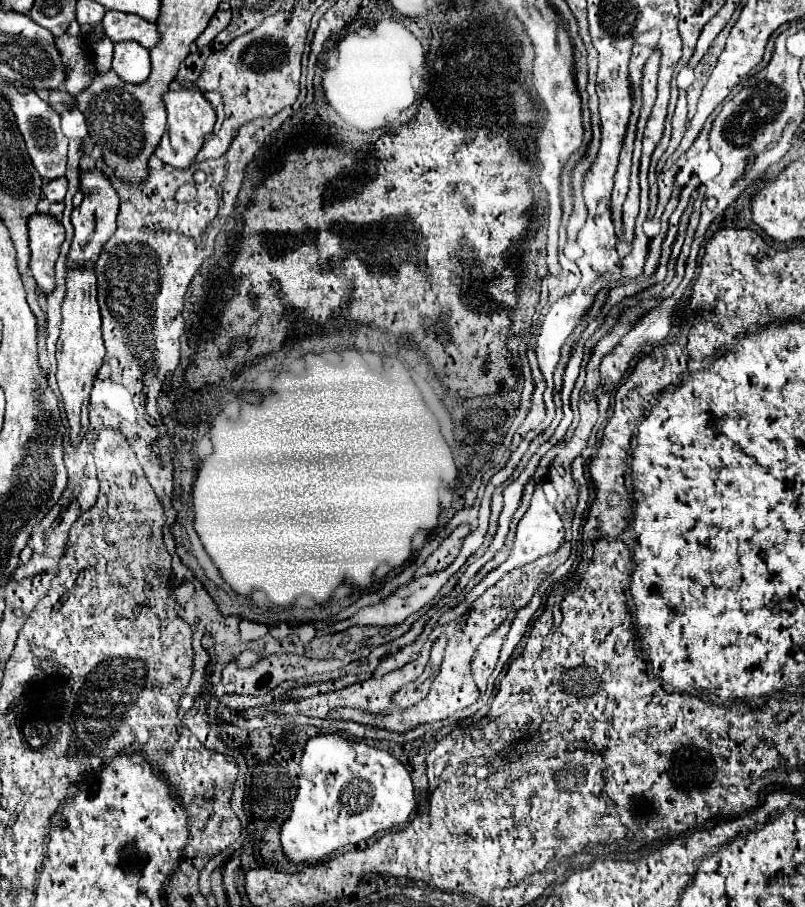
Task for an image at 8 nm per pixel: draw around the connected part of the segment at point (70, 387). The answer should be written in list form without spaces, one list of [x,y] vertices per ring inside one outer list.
[[[91,266],[79,268],[79,270],[67,270],[67,294],[61,306],[63,324],[61,324],[61,336],[57,342],[57,384],[59,392],[63,396],[67,420],[69,420],[69,440],[73,446],[77,446],[87,428],[89,428],[89,394],[93,388],[95,374],[99,372],[103,358],[105,358],[105,346],[101,338],[101,316],[99,316],[99,304],[97,304],[97,278]]]

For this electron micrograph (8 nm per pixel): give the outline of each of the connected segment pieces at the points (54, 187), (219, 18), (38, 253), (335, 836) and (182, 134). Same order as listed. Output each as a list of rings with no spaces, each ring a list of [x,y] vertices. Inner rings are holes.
[[[57,178],[57,180],[51,180],[43,186],[43,194],[47,196],[49,202],[63,202],[65,194],[67,194],[67,178]]]
[[[217,10],[215,12],[215,16],[213,16],[213,20],[209,22],[209,26],[205,28],[205,32],[197,38],[197,48],[203,48],[203,46],[207,46],[227,24],[229,24],[229,20],[231,20],[231,12],[225,12],[225,10]]]
[[[35,212],[29,218],[29,248],[31,248],[31,274],[39,290],[45,294],[55,288],[55,260],[65,240],[63,224],[51,216]]]
[[[321,734],[305,744],[301,758],[299,792],[293,802],[291,816],[281,826],[281,846],[293,862],[317,862],[347,844],[359,844],[363,840],[369,840],[377,832],[407,822],[415,806],[417,804],[411,774],[407,766],[403,766],[397,758],[393,758],[385,750],[371,748],[365,742],[353,742],[339,734]]]
[[[169,90],[165,96],[165,106],[167,106],[167,130],[161,138],[161,142],[155,148],[155,156],[169,166],[175,168],[189,168],[197,156],[197,152],[201,150],[201,144],[205,142],[205,136],[211,134],[213,126],[215,126],[215,110],[211,108],[211,104],[205,100],[203,92],[199,90]]]

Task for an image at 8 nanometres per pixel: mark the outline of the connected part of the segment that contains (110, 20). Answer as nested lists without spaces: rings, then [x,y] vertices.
[[[117,10],[105,14],[103,30],[105,36],[115,44],[123,40],[135,40],[145,48],[153,48],[157,44],[157,24],[149,24],[139,16],[129,16]]]

